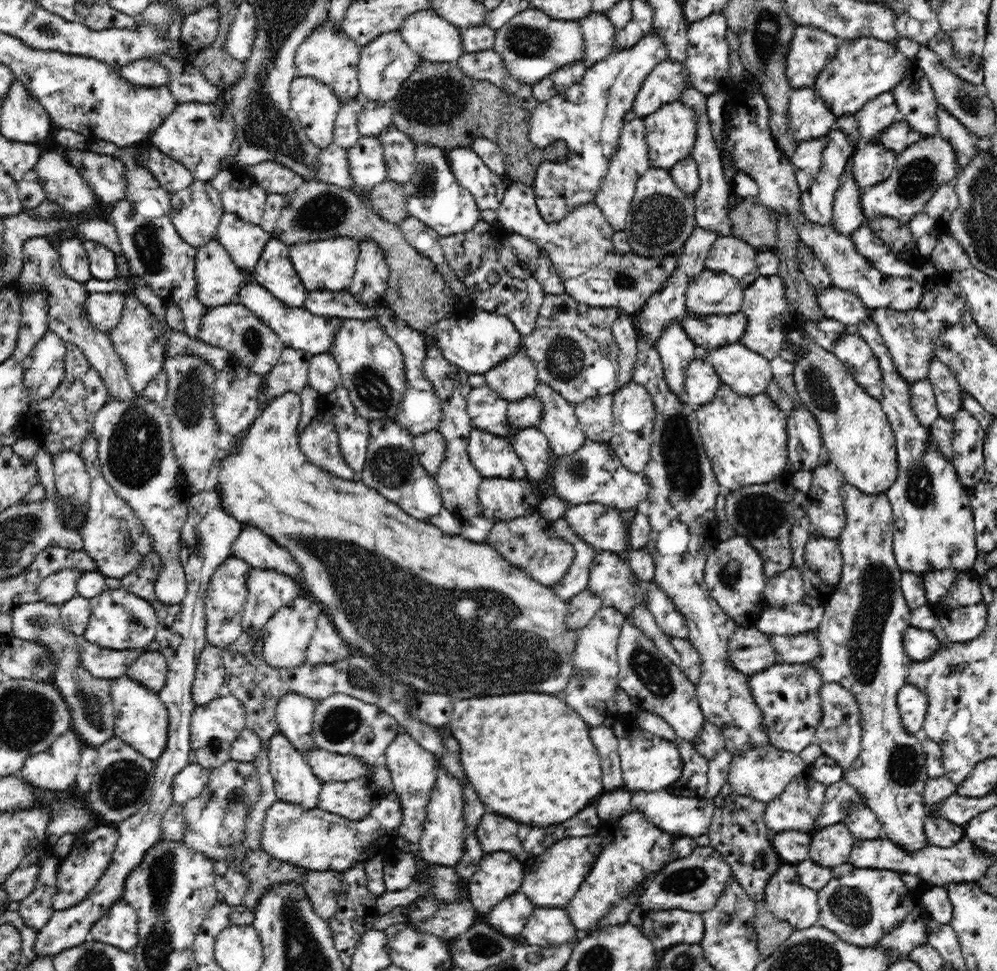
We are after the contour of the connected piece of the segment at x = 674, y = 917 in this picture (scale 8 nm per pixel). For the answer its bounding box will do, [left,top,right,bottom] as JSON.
[642,909,704,951]

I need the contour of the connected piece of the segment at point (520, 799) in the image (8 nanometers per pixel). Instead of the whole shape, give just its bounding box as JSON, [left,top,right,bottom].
[450,692,605,827]

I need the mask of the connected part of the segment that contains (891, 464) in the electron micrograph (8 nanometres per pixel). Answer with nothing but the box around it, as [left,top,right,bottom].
[785,325,900,494]

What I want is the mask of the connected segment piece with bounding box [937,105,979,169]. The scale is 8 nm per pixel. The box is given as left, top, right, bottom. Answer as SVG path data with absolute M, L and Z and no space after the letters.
M941 105L938 106L938 135L945 138L956 152L956 163L959 168L966 166L977 156L979 149L977 142L978 136L970 134L967 128L946 112Z

